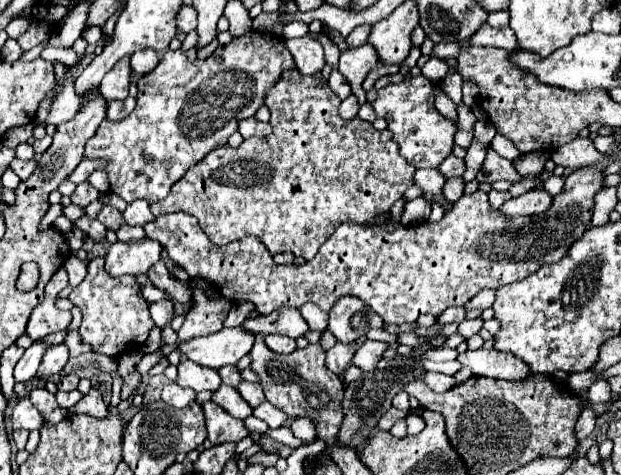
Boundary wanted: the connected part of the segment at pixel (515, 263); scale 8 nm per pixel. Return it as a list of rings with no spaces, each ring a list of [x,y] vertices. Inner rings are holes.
[[[582,167],[580,171],[572,171],[566,175],[566,183],[560,195],[554,197],[550,209],[532,217],[506,217],[498,209],[492,209],[488,203],[488,195],[484,191],[476,191],[472,195],[462,195],[450,211],[438,223],[418,223],[404,227],[402,223],[392,221],[392,213],[378,223],[378,227],[362,227],[360,223],[342,223],[328,241],[318,249],[318,253],[306,261],[304,265],[278,265],[272,255],[256,237],[238,239],[226,247],[218,247],[210,243],[206,233],[200,229],[198,221],[188,213],[170,213],[160,215],[154,221],[144,225],[146,237],[156,239],[168,251],[170,259],[180,265],[190,279],[204,279],[210,285],[216,285],[222,297],[230,301],[250,301],[254,309],[262,315],[274,311],[276,307],[302,307],[304,303],[316,303],[322,311],[330,311],[332,305],[344,297],[354,295],[362,299],[372,311],[376,311],[384,323],[412,323],[420,313],[430,313],[434,317],[442,315],[448,307],[466,305],[478,291],[482,289],[498,289],[506,283],[520,281],[534,273],[538,267],[546,263],[560,261],[568,245],[578,239],[590,227],[594,195],[604,189],[604,171],[598,167]]]

